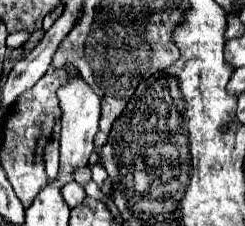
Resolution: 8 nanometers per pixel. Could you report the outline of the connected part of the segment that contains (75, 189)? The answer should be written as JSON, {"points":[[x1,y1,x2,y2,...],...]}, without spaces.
{"points":[[76,182,66,184,66,186,62,188,62,196,64,196,64,200,66,200,66,204,68,204,70,208,76,208,76,206,82,204,82,200,86,198,84,188,82,188,80,184,76,184]]}

